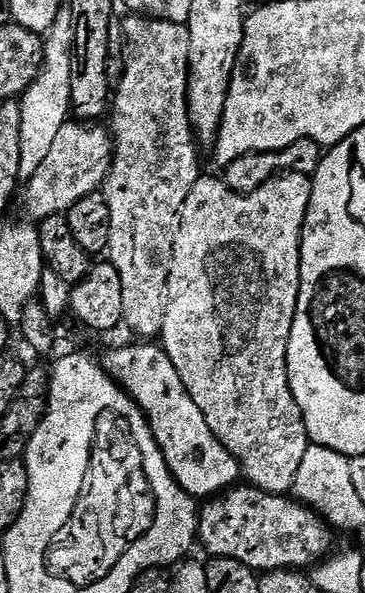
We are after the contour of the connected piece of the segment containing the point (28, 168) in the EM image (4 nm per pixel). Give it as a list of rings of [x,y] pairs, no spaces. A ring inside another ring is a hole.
[[[69,36],[54,37],[45,42],[42,66],[33,83],[20,98],[22,118],[20,119],[20,173],[19,178],[28,179],[36,175],[40,163],[44,163],[52,142],[60,127],[71,120],[70,107],[70,68],[72,67],[72,41]]]

